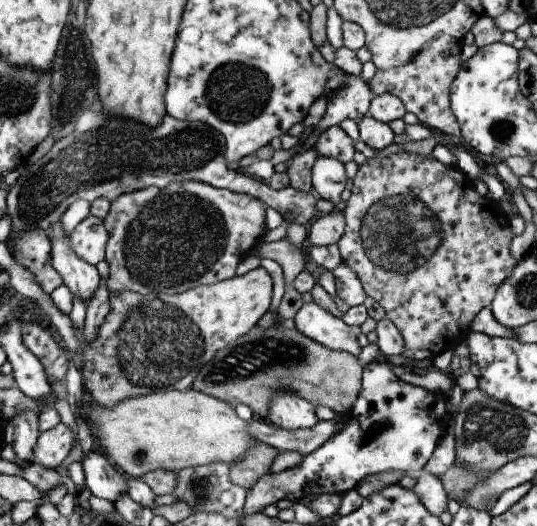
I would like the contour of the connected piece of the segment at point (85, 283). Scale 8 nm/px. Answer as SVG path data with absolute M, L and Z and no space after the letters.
M61 221L49 226L51 230L50 238L50 258L52 267L61 275L63 283L69 288L73 296L82 299L85 306L93 298L95 290L101 284L101 277L95 266L83 262L79 256L75 256L69 236L61 230Z

